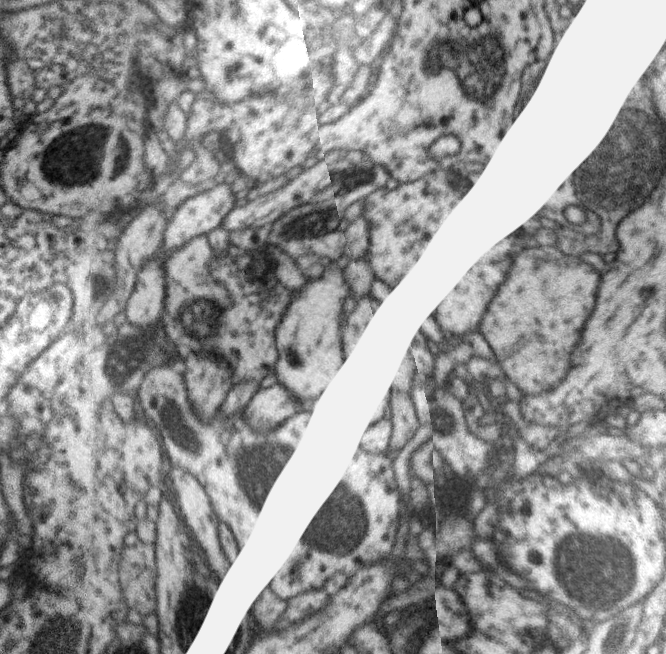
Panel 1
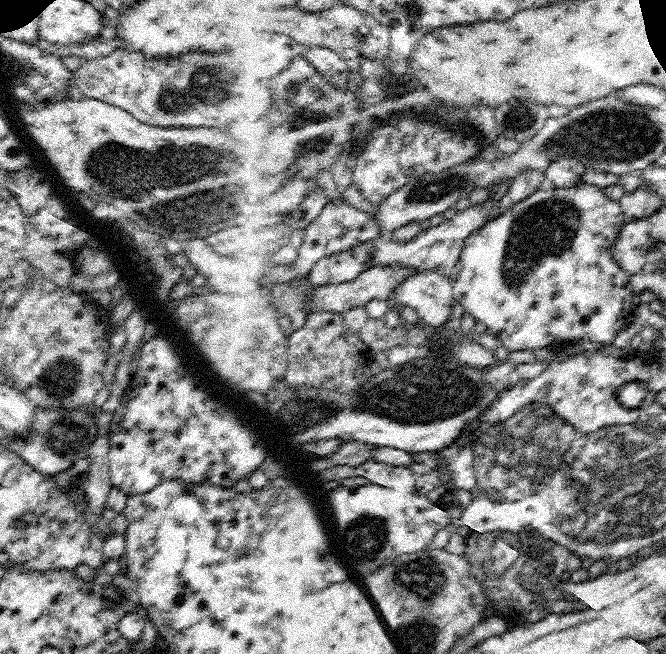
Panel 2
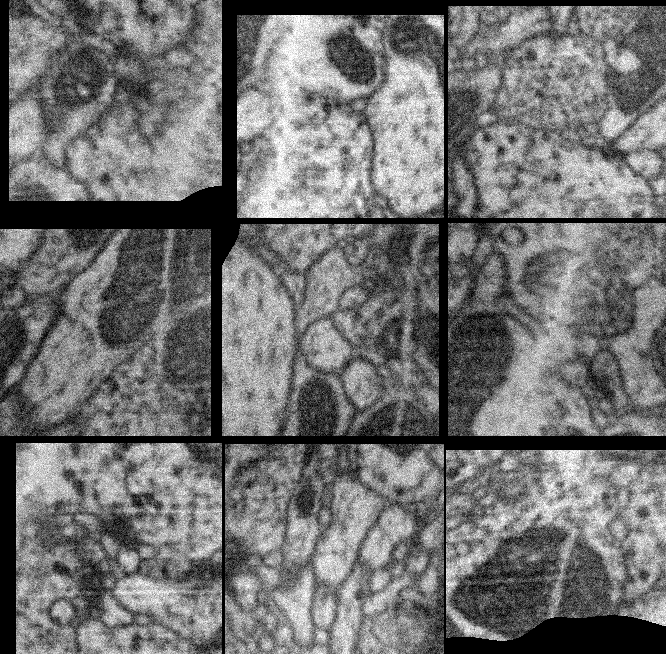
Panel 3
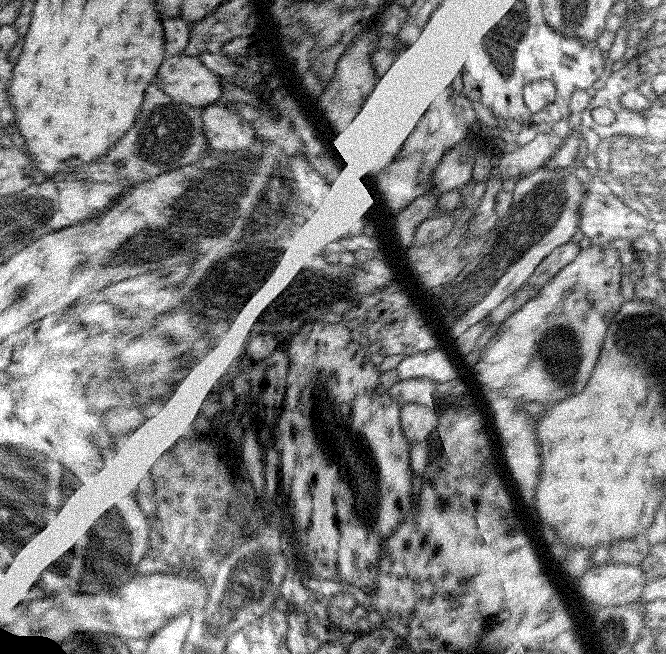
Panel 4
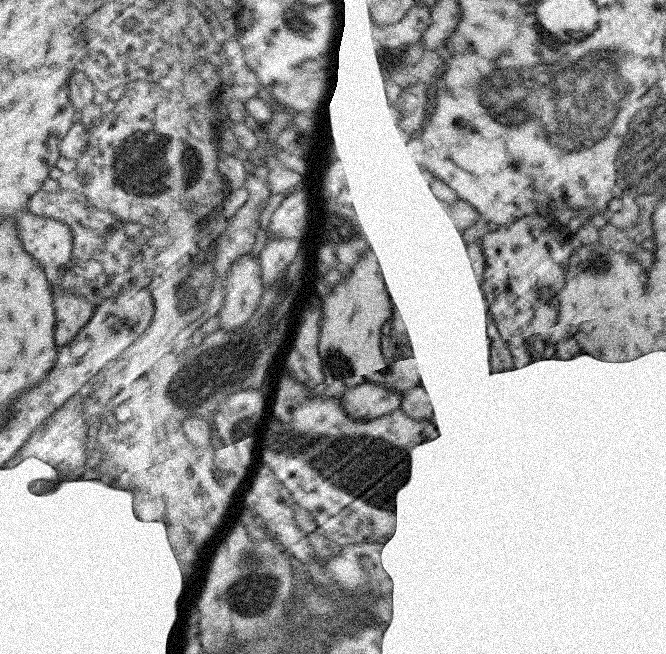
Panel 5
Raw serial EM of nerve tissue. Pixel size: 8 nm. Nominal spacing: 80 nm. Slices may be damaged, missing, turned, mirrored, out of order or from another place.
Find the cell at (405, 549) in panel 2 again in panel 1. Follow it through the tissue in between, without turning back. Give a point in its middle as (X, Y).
(418, 225)

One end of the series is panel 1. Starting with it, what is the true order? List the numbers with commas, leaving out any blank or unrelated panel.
1, 5, 4, 3, 2

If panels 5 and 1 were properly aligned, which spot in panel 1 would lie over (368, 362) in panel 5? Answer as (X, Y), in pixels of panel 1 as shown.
(330, 345)

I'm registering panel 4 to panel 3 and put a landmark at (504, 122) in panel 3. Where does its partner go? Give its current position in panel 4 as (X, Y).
(335, 330)

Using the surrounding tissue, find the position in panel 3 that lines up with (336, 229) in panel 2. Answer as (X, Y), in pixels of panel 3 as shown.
(296, 586)

